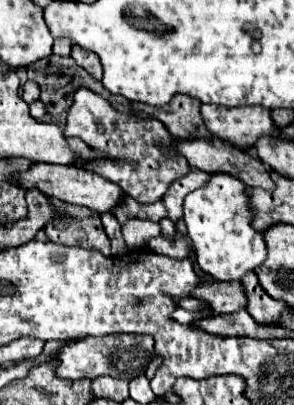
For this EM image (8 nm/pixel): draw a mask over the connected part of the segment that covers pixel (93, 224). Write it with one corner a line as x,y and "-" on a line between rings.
50,199
56,207
62,207
62,215
58,221
62,225
46,225
46,235
50,241
60,245
76,245
84,249
96,249
102,255
110,255
110,241
104,233
104,227
100,223
100,215
86,209
86,207
74,207
70,203
58,203
56,199

